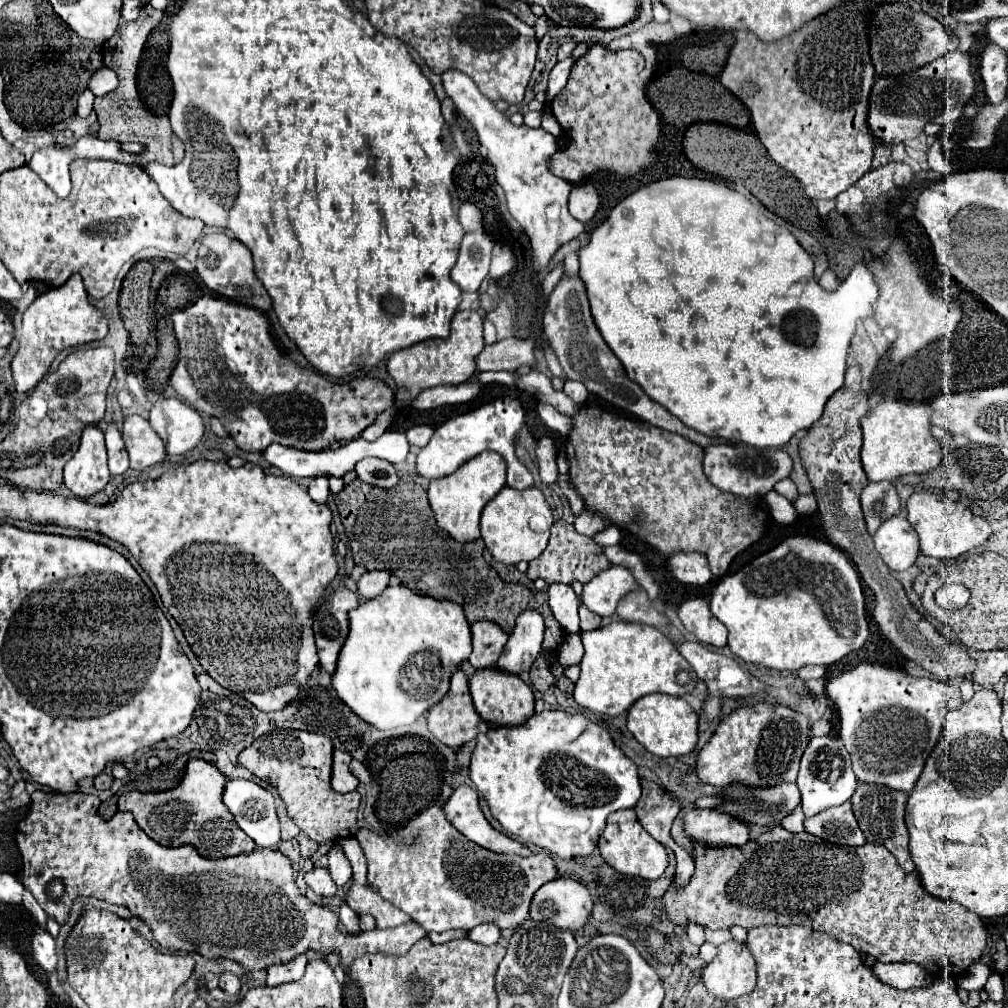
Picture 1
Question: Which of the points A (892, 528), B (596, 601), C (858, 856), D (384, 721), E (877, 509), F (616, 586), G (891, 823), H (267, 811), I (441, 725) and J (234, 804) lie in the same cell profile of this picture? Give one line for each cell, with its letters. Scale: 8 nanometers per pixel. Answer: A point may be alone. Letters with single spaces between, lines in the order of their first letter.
A
B F
C
D
E
G
H J
I

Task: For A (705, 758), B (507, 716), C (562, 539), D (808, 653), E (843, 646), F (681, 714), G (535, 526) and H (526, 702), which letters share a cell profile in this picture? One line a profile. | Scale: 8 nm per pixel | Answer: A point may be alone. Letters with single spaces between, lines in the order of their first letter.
A
B H
C
D E
F
G

